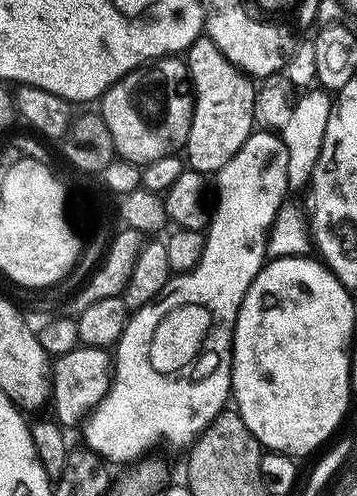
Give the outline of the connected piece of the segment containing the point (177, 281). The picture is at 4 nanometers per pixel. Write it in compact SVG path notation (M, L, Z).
M271 130L252 131L241 150L233 154L217 174L219 197L213 200L201 262L192 272L172 275L162 294L130 313L119 343L113 348L111 389L81 428L87 439L84 440L86 447L92 448L104 461L112 465L130 465L161 440L190 446L199 433L206 430L212 418L228 407L232 399L231 343L235 337L237 314L253 278L263 269L268 231L280 206L288 199L288 166L289 154L282 135Z

